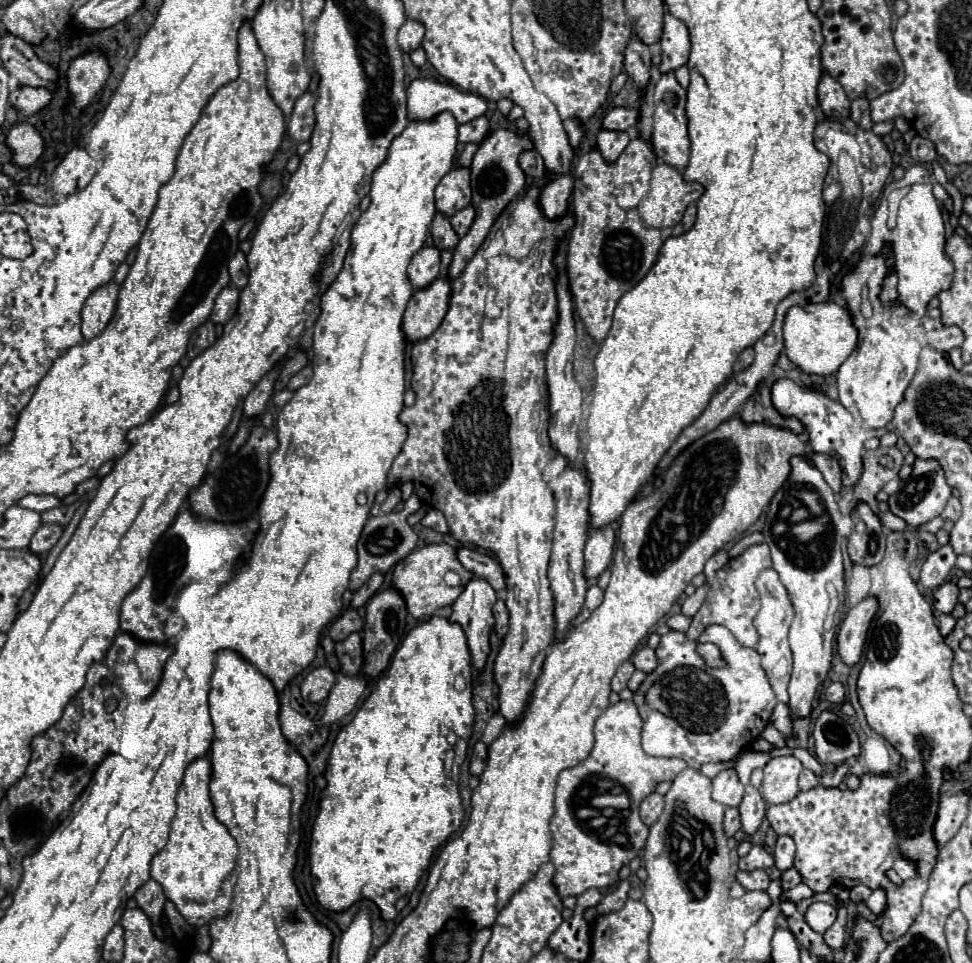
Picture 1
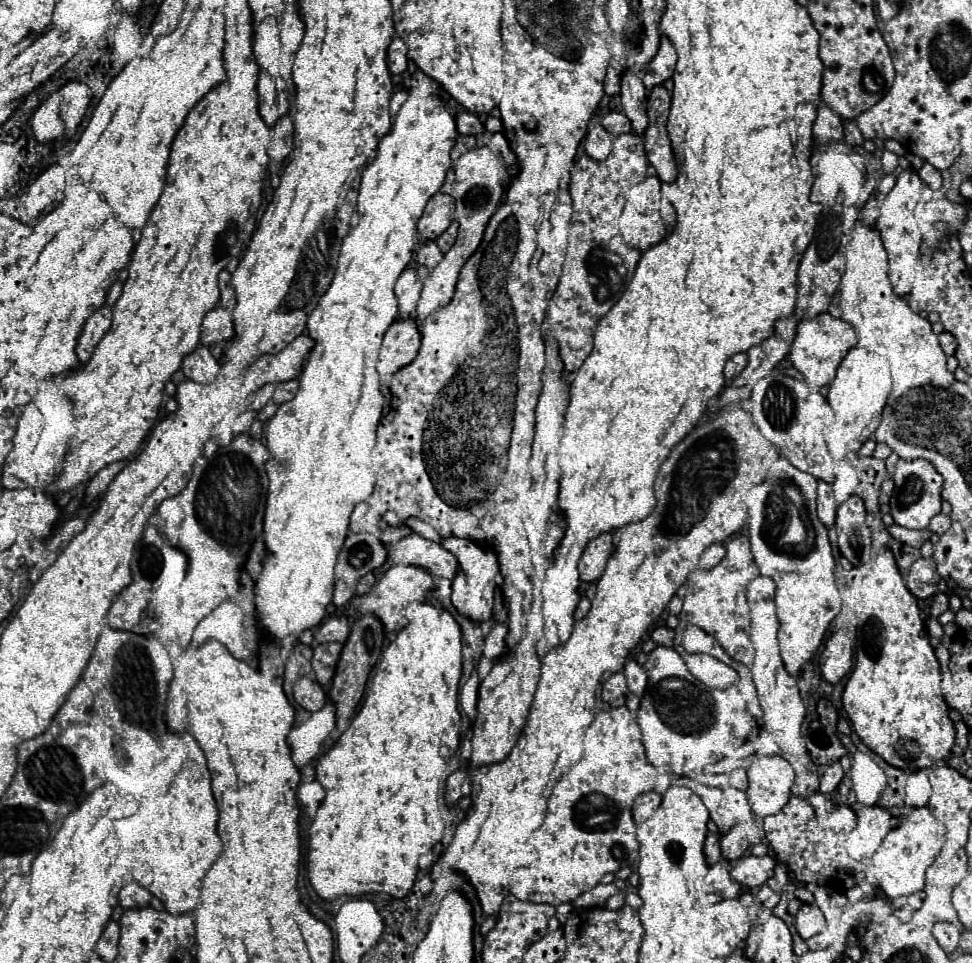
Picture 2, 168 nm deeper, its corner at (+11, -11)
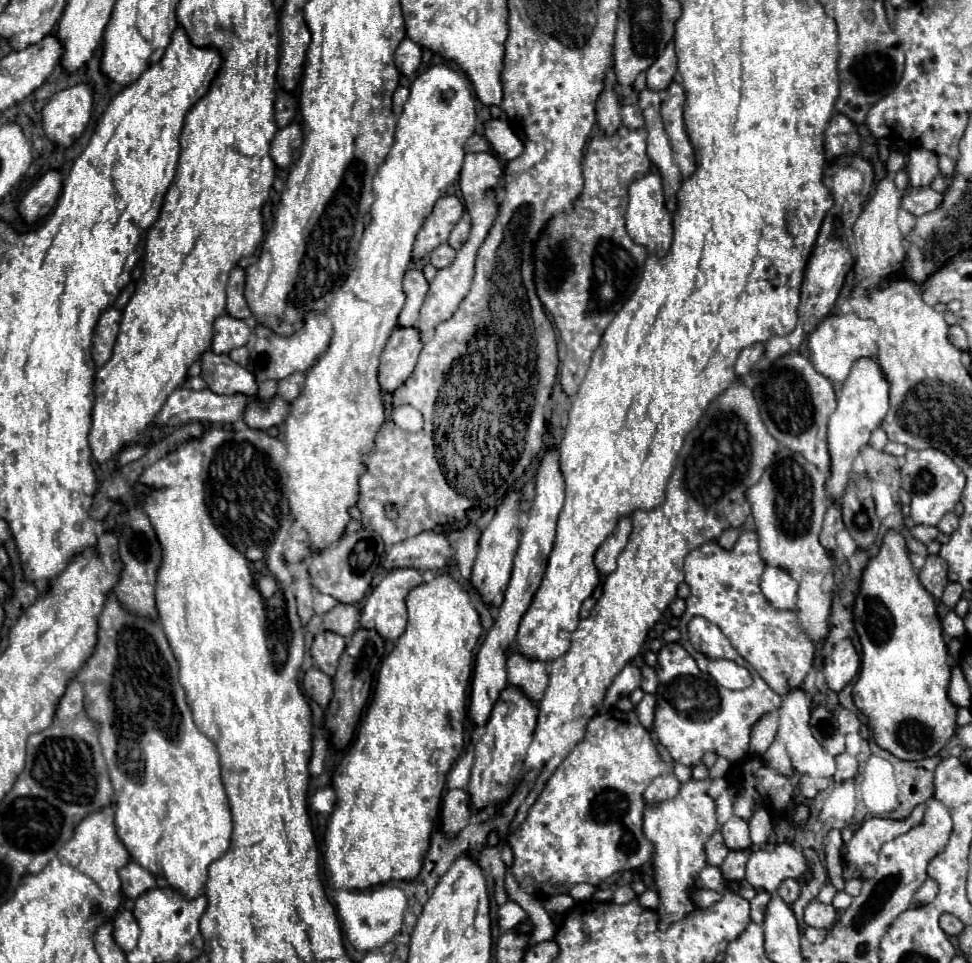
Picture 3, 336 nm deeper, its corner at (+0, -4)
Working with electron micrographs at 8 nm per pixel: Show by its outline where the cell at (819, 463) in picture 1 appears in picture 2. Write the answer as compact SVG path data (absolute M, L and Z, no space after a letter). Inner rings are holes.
M819 481L819 489L817 489L817 515L819 519L831 529L835 523L835 511L837 511L837 503L833 499L833 487L825 481Z

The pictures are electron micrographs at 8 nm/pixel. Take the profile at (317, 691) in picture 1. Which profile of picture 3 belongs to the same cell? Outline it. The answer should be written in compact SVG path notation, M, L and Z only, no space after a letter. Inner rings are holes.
M310 668L304 678L302 678L302 686L304 686L304 694L316 702L318 706L326 708L332 700L332 680L320 672L318 668Z

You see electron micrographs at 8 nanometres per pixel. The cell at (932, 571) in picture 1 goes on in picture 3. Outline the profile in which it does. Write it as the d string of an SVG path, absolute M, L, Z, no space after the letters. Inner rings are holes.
M928 556L920 570L920 582L934 598L940 598L948 584L948 564L940 556Z

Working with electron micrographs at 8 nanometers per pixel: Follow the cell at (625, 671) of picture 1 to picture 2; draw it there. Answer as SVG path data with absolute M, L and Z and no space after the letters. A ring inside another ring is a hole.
M617 671L617 673L613 673L613 675L603 683L603 693L601 693L601 697L603 697L603 701L611 703L615 697L625 695L625 693L627 693L625 675L623 675L621 671Z

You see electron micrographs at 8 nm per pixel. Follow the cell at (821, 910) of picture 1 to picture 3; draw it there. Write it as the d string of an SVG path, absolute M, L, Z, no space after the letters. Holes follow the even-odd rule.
M812 900L804 910L804 922L812 928L832 928L838 914L832 904L822 904L818 900Z

